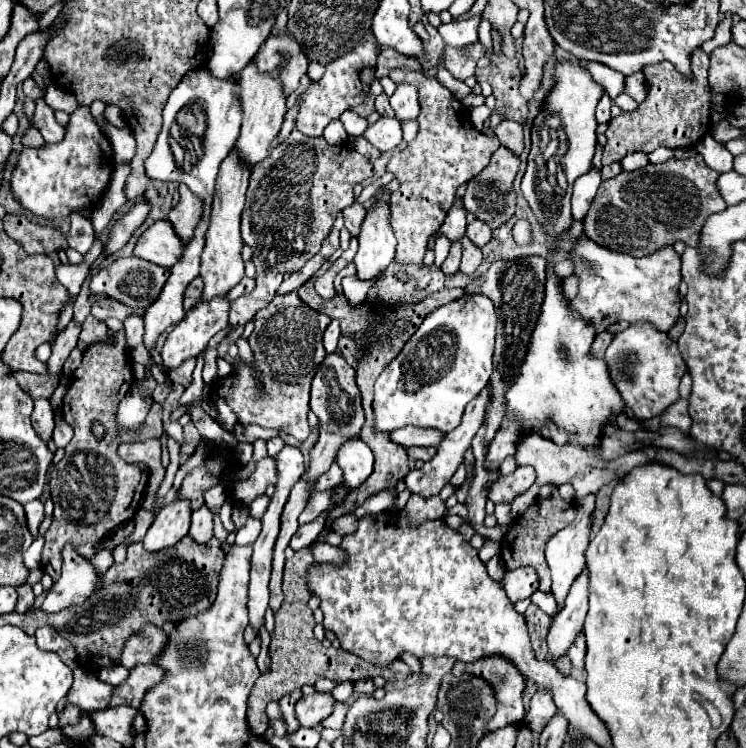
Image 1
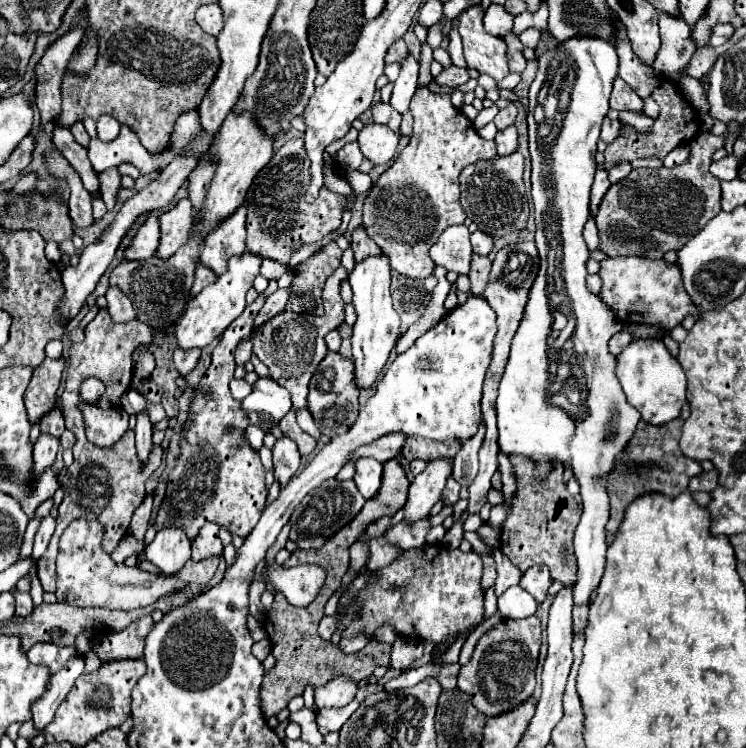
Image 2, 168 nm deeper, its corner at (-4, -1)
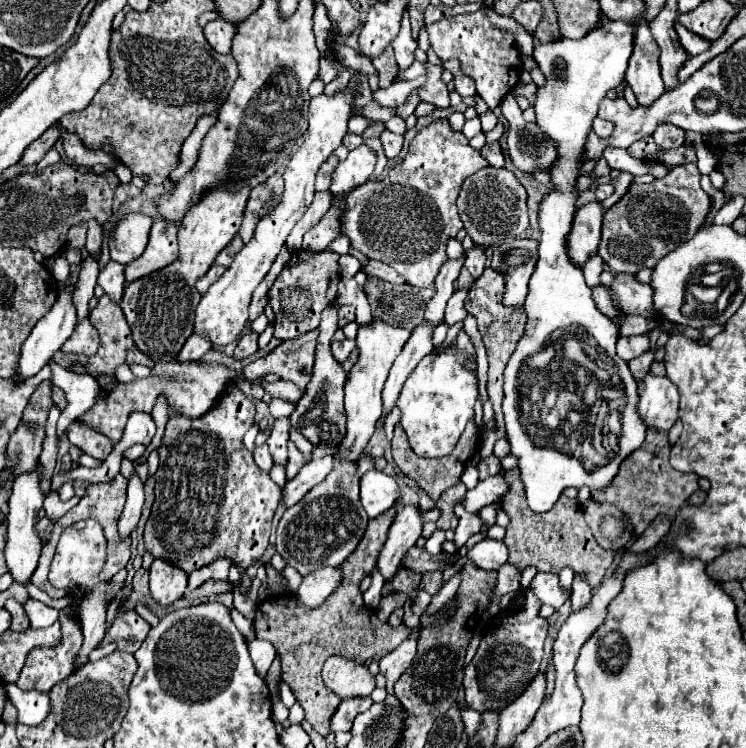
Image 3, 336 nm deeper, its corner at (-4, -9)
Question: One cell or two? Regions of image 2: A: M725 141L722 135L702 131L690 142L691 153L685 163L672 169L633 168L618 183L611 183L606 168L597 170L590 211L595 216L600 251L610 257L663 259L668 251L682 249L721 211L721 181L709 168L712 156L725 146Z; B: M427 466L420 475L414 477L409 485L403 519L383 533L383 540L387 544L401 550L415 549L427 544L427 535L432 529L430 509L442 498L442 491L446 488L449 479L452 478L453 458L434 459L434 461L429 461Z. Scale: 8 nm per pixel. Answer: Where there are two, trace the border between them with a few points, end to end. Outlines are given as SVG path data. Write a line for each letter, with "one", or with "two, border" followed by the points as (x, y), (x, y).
A: two, border (613, 184), (604, 193), (594, 215)
B: two, border (428, 516), (425, 515), (422, 518), (411, 521), (403, 519)

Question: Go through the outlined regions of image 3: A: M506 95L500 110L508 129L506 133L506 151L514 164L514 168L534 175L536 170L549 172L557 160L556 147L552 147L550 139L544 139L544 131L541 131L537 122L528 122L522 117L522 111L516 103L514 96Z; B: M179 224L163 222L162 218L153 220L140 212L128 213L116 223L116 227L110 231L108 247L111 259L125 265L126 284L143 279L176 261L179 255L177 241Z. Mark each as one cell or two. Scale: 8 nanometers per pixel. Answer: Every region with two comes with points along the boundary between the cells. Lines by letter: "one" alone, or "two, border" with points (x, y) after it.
A: one
B: two, border (153, 220), (149, 228), (147, 244), (143, 251), (125, 266)

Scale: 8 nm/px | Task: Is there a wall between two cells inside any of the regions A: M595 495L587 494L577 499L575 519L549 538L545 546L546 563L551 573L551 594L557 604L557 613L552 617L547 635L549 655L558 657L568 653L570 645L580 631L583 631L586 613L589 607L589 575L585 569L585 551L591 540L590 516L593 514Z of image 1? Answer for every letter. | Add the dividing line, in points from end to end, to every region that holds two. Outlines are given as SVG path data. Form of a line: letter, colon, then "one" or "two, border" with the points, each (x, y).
A: two, border (584, 568), (569, 587), (564, 598), (564, 605), (558, 613)

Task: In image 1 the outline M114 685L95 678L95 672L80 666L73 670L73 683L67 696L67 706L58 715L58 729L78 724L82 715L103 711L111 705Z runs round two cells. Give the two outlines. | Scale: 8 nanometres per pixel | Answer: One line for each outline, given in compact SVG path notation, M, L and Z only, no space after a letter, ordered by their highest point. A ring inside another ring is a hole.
M80 666L73 670L73 683L67 696L67 704L78 706L78 708L91 711L103 711L111 705L114 685L106 684L95 678L95 672Z
M67 704L66 708L58 715L58 729L65 726L78 724L82 715L91 715L91 711L85 711L78 706Z

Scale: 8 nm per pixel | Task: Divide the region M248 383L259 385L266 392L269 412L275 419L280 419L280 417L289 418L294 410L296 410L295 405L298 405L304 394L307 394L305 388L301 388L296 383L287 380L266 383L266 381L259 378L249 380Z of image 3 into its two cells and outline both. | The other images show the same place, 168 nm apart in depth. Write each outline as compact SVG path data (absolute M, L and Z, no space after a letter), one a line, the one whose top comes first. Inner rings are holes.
M259 378L249 380L248 383L262 387L264 392L266 392L266 397L268 397L268 399L282 399L282 401L287 401L294 405L298 405L298 402L302 400L303 395L307 394L307 390L305 388L301 388L296 385L296 383L287 380L279 380L275 381L275 383L266 383L266 381Z
M268 399L267 401L269 412L271 416L275 419L280 419L280 417L290 417L294 410L296 410L296 406L292 403L288 403L287 401L282 401L282 399Z

